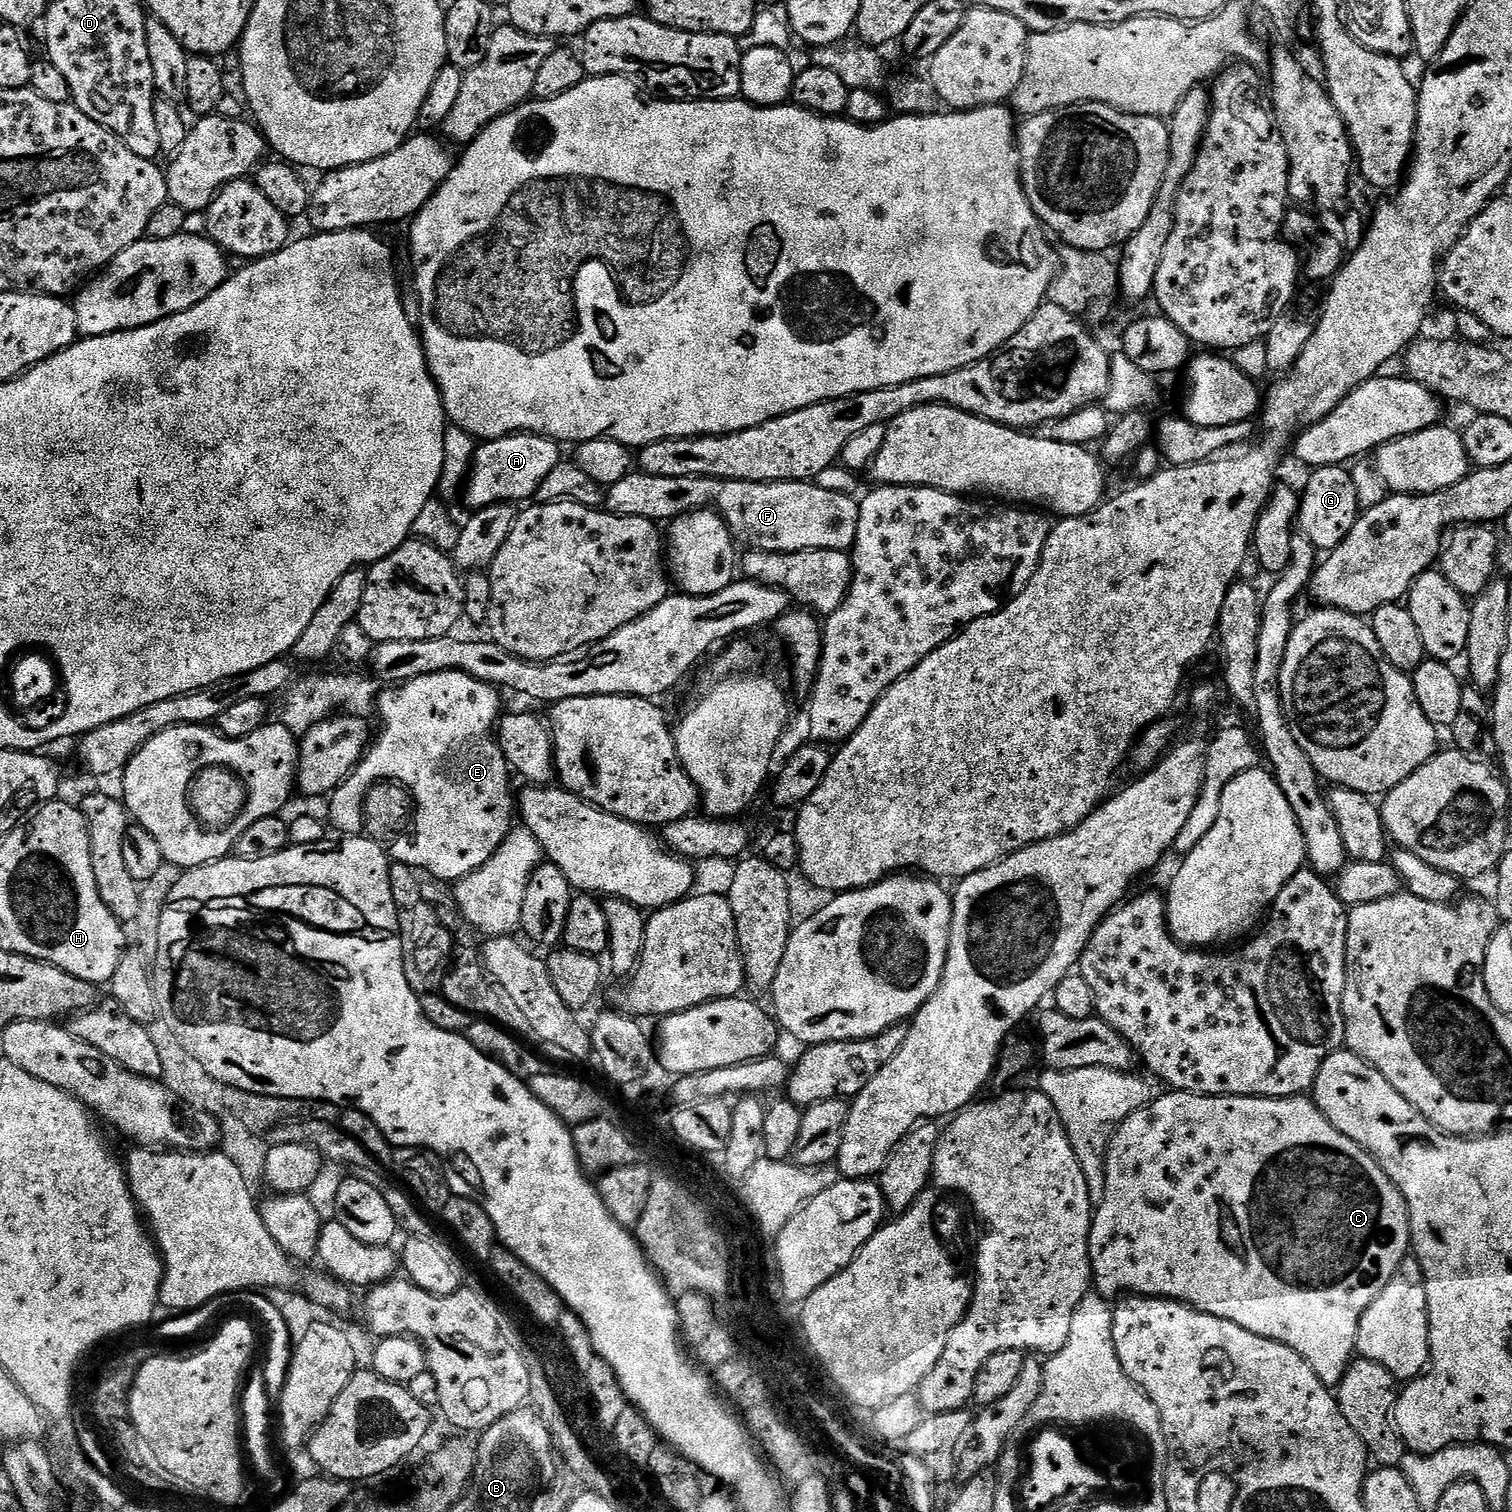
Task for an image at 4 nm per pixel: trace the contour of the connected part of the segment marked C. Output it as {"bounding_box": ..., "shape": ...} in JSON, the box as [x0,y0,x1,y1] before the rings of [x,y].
{"bounding_box":[1088,1090,1412,1389],"shape":[[[1175,1090],[1167,1091],[1166,1094],[1166,1096],[1159,1095],[1149,1106],[1130,1114],[1127,1120],[1119,1126],[1115,1135],[1111,1137],[1110,1147],[1106,1152],[1105,1196],[1098,1202],[1098,1207],[1095,1209],[1092,1218],[1092,1233],[1088,1239],[1095,1291],[1105,1298],[1120,1295],[1120,1297],[1123,1297],[1125,1294],[1131,1294],[1158,1300],[1174,1300],[1177,1304],[1186,1304],[1190,1308],[1197,1308],[1199,1312],[1205,1312],[1214,1318],[1234,1322],[1238,1326],[1242,1326],[1242,1330],[1250,1330],[1250,1334],[1258,1334],[1262,1338],[1270,1338],[1274,1342],[1290,1346],[1290,1350],[1294,1350],[1294,1354],[1298,1354],[1302,1358],[1306,1358],[1306,1362],[1310,1362],[1310,1370],[1314,1370],[1314,1374],[1318,1374],[1318,1378],[1327,1388],[1339,1389],[1342,1378],[1348,1373],[1349,1364],[1357,1355],[1356,1339],[1358,1338],[1360,1321],[1364,1319],[1364,1314],[1370,1305],[1380,1297],[1382,1290],[1386,1290],[1390,1278],[1394,1278],[1394,1274],[1400,1269],[1400,1263],[1409,1259],[1410,1256],[1412,1227],[1410,1226],[1408,1207],[1403,1194],[1396,1189],[1392,1179],[1380,1169],[1378,1161],[1361,1144],[1354,1142],[1342,1130],[1335,1128],[1329,1113],[1325,1109],[1324,1113],[1314,1101],[1307,1100],[1309,1098],[1307,1095],[1282,1096],[1279,1098],[1270,1096],[1199,1096],[1193,1092],[1178,1092]]]}

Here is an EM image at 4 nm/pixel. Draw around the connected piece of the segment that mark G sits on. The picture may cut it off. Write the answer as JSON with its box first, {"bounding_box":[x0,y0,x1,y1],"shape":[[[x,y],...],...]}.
{"bounding_box":[1298,466,1360,550],"shape":[[[1344,466],[1317,468],[1309,476],[1312,477],[1304,488],[1300,504],[1298,500],[1298,528],[1317,550],[1331,550],[1343,542],[1350,530],[1354,530],[1354,522],[1360,517],[1358,490],[1354,490],[1351,471]]]}

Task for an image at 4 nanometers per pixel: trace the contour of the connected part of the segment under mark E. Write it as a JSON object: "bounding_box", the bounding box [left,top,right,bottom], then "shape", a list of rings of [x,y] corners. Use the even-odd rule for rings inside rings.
{"bounding_box":[327,672,514,882],"shape":[[[435,672],[434,674],[426,674],[422,678],[414,678],[413,680],[408,680],[404,684],[399,686],[388,686],[381,691],[378,701],[378,716],[384,719],[385,728],[381,730],[380,737],[373,739],[371,741],[370,747],[367,752],[364,754],[364,759],[360,761],[359,764],[356,765],[356,768],[348,777],[346,777],[341,784],[336,788],[335,792],[331,793],[330,799],[327,801],[328,804],[328,816],[327,819],[330,821],[332,819],[332,824],[334,827],[340,831],[340,834],[344,836],[356,836],[356,828],[360,828],[360,796],[364,796],[364,788],[368,788],[368,784],[372,784],[372,780],[376,780],[376,776],[400,776],[400,780],[408,780],[408,784],[412,784],[412,788],[416,788],[416,796],[420,796],[420,811],[421,815],[418,821],[417,826],[415,827],[414,838],[412,840],[408,840],[406,842],[402,842],[401,844],[396,844],[394,851],[397,852],[399,863],[405,864],[406,866],[410,866],[414,870],[421,870],[420,868],[425,868],[428,872],[433,872],[431,874],[437,881],[440,882],[455,882],[461,880],[463,876],[470,875],[474,870],[478,870],[481,868],[487,860],[489,860],[493,854],[498,850],[498,846],[502,846],[502,842],[507,838],[508,833],[512,831],[514,827],[514,821],[512,821],[512,816],[514,820],[514,792],[512,796],[512,788],[508,785],[508,776],[510,777],[510,769],[508,763],[506,762],[506,758],[502,754],[502,750],[500,749],[500,743],[496,741],[496,726],[502,715],[502,709],[500,709],[500,696],[501,693],[497,691],[493,685],[487,684],[486,682],[482,682],[478,678],[474,678],[470,674],[466,674],[465,672]]]}

